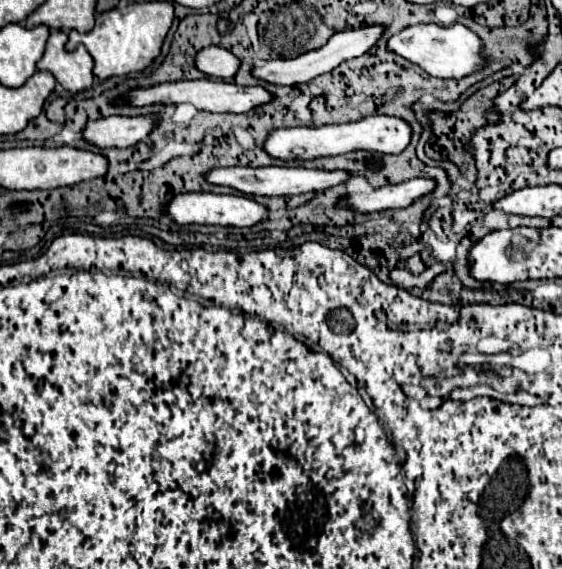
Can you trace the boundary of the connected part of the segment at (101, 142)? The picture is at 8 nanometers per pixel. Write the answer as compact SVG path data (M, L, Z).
M109 116L93 120L87 128L83 128L83 140L97 148L127 148L143 140L157 120L157 116Z

